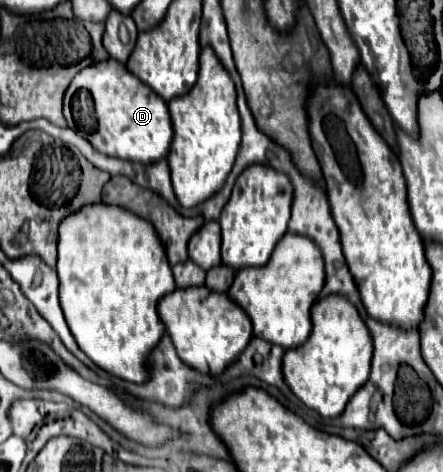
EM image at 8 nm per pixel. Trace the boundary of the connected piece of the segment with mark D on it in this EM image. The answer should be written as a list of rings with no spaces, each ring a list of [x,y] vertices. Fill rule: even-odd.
[[[114,58],[94,62],[74,76],[64,94],[64,108],[72,116],[70,126],[102,154],[142,164],[158,162],[168,154],[172,122],[166,100]]]

